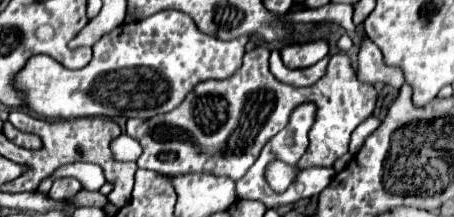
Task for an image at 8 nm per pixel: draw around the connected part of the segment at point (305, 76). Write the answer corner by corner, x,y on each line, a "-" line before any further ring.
272,50
270,52
270,72
280,82
286,82
286,84
292,84
292,86
312,86
314,82
318,82
326,74
328,60
330,60
330,56
324,56
318,64
314,64
310,68
292,70
292,68
286,68
284,66
284,62
280,58
280,52
278,50

